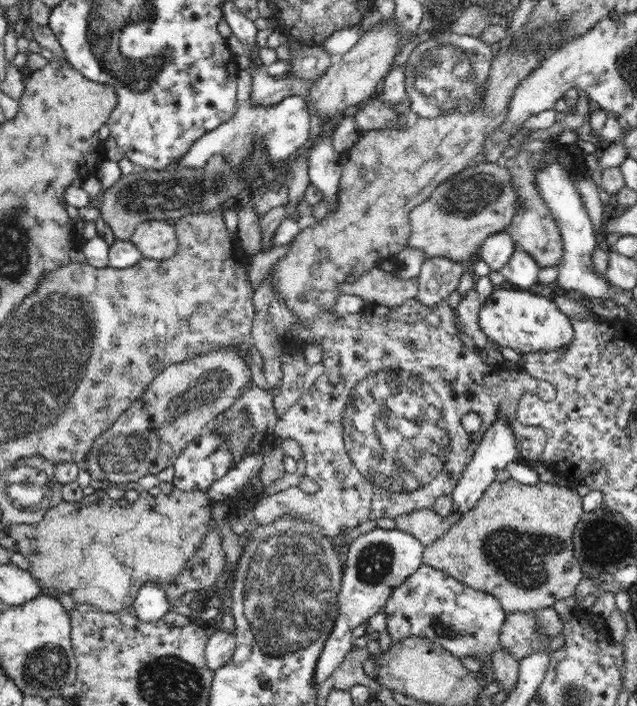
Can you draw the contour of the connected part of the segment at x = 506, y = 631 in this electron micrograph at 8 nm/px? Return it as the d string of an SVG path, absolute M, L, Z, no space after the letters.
M527 611L507 613L500 632L499 644L508 649L517 661L547 650L550 646L550 637L542 635L536 627L536 615Z

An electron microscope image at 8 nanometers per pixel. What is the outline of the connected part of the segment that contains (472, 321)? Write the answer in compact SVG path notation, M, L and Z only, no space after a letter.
M475 288L470 290L458 304L459 325L463 326L463 330L468 336L471 336L472 342L475 344L476 350L484 350L486 346L487 336L480 330L478 326L478 314L480 314L480 300L478 292Z

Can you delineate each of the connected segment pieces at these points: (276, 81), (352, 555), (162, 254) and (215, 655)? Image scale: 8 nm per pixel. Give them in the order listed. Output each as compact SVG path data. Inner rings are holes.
M254 61L249 64L247 71L252 77L252 96L250 101L256 105L273 105L282 99L309 94L310 86L314 81L308 79L296 79L296 77L275 77L268 74L266 67L256 65Z
M375 528L359 535L343 550L344 570L342 586L338 594L338 616L323 651L315 666L315 686L320 686L335 668L340 666L344 656L353 648L352 630L371 616L380 612L386 604L391 590L402 584L408 575L422 566L422 552L425 546L411 534L398 529Z
M151 220L140 224L130 238L140 253L154 261L172 259L179 252L179 241L173 222Z
M217 623L211 625L209 631L209 639L205 646L205 659L208 668L215 671L230 662L236 648L235 633L223 629Z

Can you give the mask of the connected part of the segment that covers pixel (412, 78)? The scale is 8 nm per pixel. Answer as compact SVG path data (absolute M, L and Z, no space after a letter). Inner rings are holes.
M445 31L429 33L409 55L405 66L405 90L409 108L418 117L430 118L452 107L466 109L467 103L482 95L490 64L498 48L470 37L470 34L450 34Z

